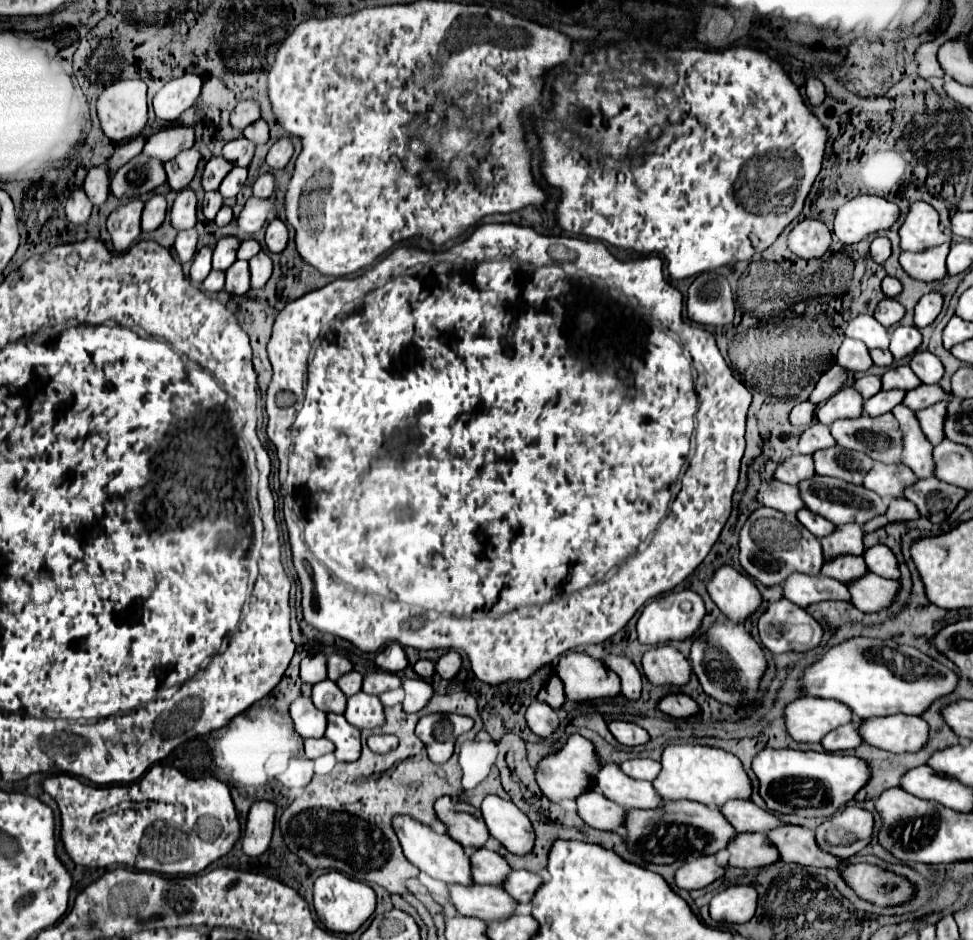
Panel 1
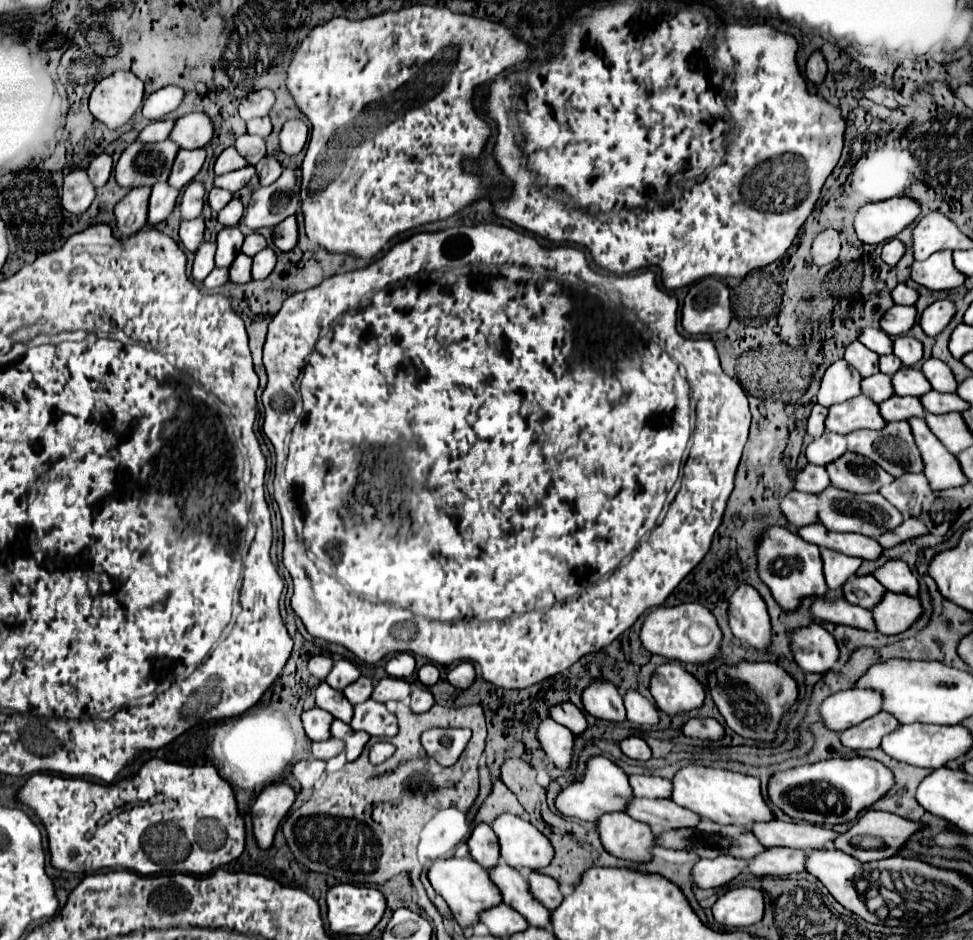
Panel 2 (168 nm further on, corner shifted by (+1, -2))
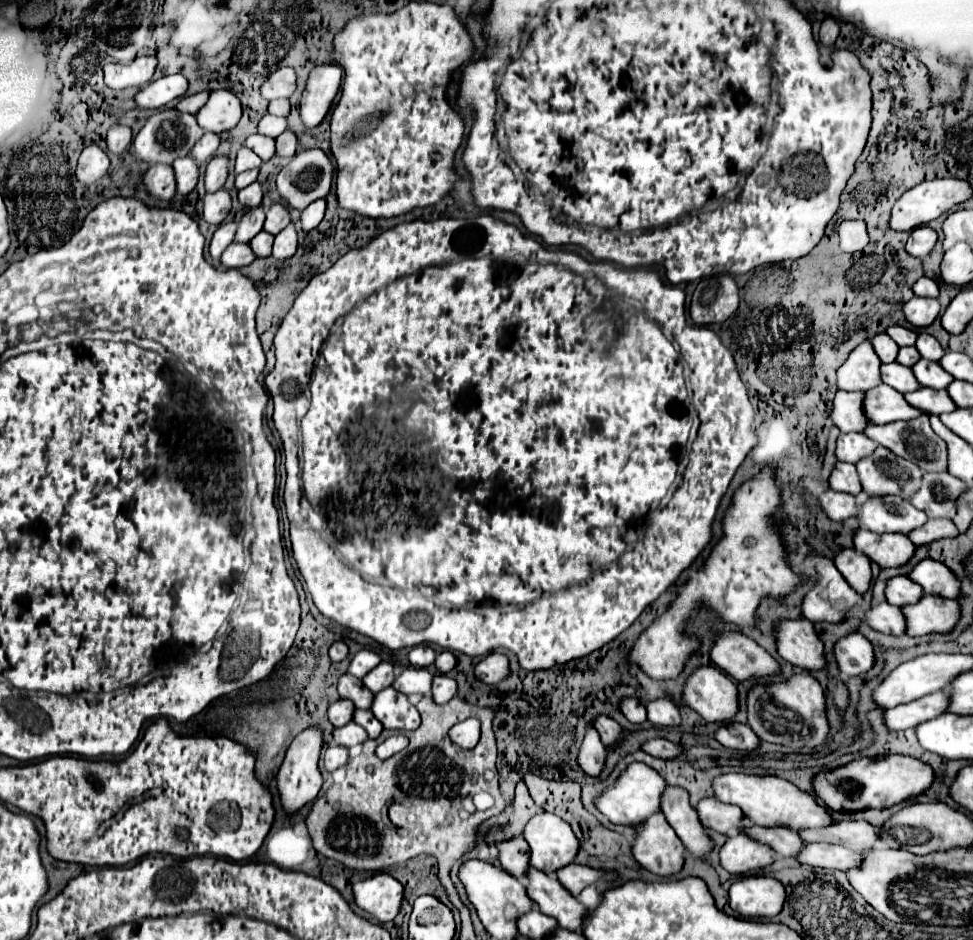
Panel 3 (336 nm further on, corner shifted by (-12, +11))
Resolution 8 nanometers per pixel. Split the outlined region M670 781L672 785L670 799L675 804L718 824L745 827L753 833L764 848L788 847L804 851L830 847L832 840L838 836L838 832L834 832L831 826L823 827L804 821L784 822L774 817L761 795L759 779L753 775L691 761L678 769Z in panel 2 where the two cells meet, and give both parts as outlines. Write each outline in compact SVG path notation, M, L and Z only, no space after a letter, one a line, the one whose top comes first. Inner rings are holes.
M691 761L678 769L670 781L672 785L670 799L675 804L718 824L741 826L749 830L751 823L774 819L774 814L761 795L760 782L756 776Z
M774 819L768 822L751 823L751 833L764 848L788 847L804 851L830 847L838 836L830 827L823 827L809 822L784 822Z

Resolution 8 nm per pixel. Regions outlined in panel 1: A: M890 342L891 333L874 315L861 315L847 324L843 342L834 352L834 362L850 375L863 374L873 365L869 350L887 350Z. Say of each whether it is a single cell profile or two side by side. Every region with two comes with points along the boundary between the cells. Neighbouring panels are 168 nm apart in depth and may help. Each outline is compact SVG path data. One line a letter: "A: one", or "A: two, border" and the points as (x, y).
A: two, border (844, 336), (861, 341), (869, 349)

